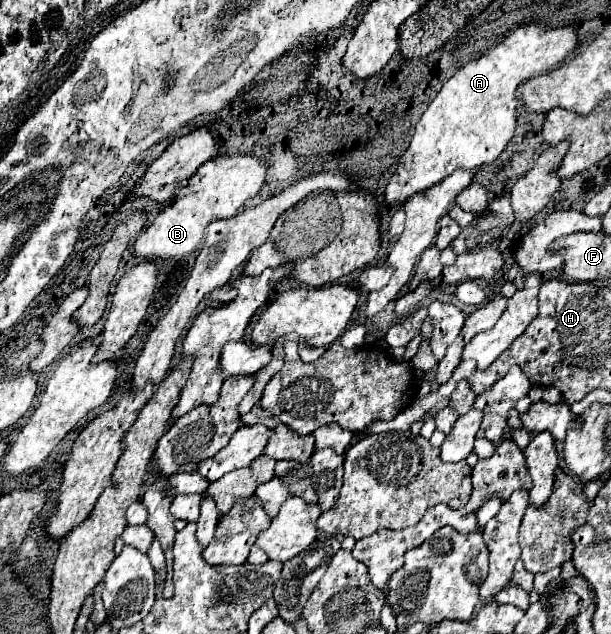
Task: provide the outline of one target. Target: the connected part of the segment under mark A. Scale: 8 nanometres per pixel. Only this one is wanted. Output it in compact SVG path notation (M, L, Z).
M528 24L516 28L480 58L460 66L454 76L442 84L428 110L414 124L410 144L400 156L396 172L384 188L386 204L402 204L410 196L442 182L458 168L476 170L494 162L514 136L518 108L516 86L552 70L576 48L576 44L576 32L570 26L550 28Z

